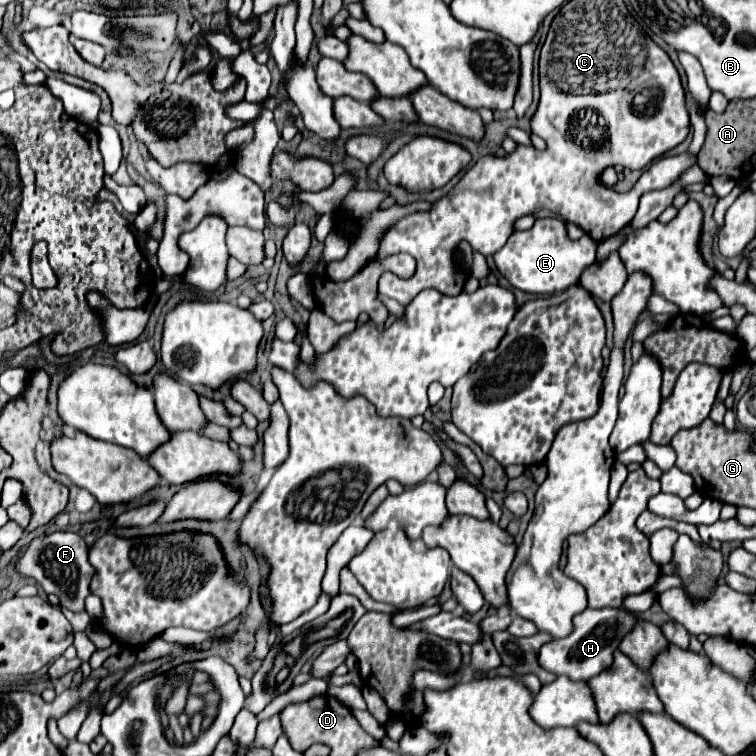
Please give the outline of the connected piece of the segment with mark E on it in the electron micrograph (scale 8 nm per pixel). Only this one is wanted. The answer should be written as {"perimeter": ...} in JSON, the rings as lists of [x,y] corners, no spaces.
{"perimeter":[[[539,218],[535,220],[533,228],[525,232],[515,230],[509,236],[507,244],[493,254],[493,260],[497,272],[507,278],[513,288],[531,294],[555,294],[579,282],[585,266],[591,266],[595,262],[595,248],[597,242],[589,234],[583,234],[579,240],[571,240],[567,236],[567,226],[563,220]]]}

